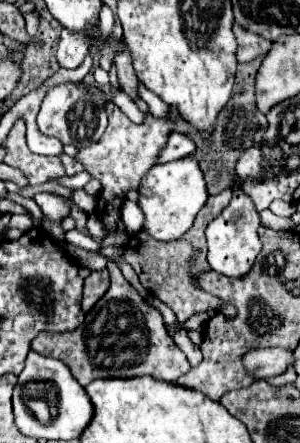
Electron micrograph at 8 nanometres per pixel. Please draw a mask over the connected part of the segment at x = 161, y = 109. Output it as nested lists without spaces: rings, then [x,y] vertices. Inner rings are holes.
[[[140,86],[140,98],[148,102],[148,106],[150,106],[150,112],[152,112],[154,116],[158,116],[158,118],[162,118],[162,116],[168,116],[168,110],[170,110],[170,108],[166,106],[166,102],[160,102],[160,98],[156,98],[156,96],[150,96],[150,94],[148,94],[148,90],[144,90],[144,86]]]

